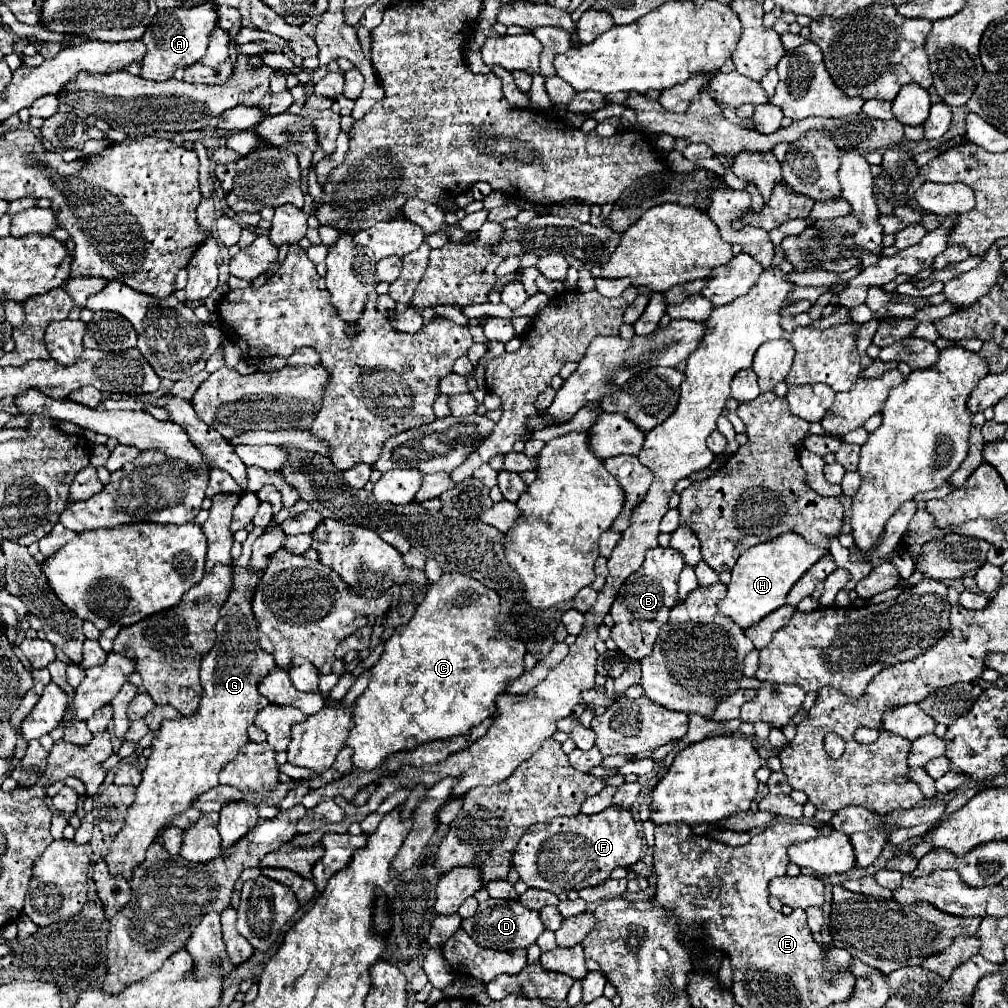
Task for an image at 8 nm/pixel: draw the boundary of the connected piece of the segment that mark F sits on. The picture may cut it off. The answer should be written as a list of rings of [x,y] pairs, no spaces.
[[[610,806],[598,814],[560,816],[548,824],[534,824],[516,846],[512,868],[530,888],[554,894],[602,884],[618,866],[632,866],[642,854],[642,834],[630,808]]]

